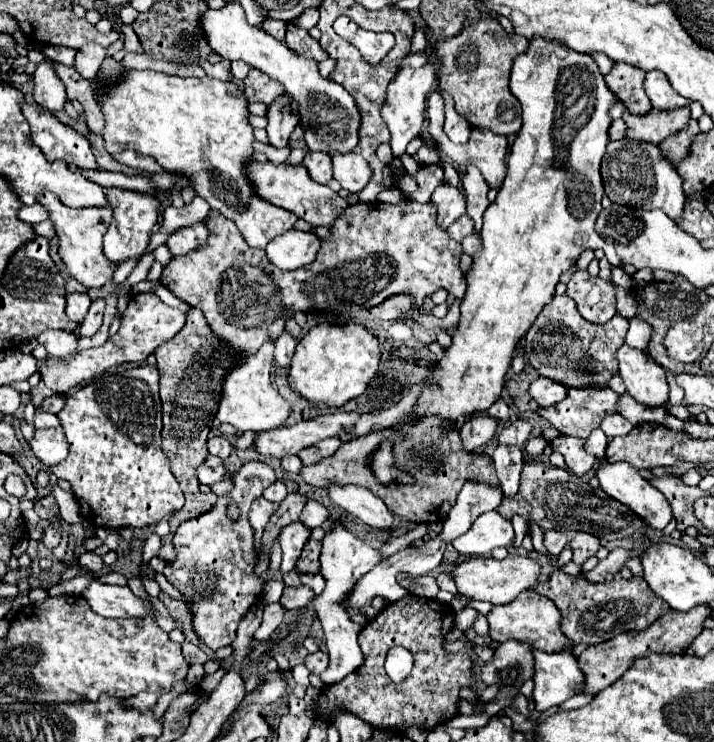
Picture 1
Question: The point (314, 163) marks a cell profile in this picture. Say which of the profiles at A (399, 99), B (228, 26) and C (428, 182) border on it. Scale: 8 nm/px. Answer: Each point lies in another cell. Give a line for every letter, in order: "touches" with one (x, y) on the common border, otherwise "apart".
A: apart
B: touches (321, 151)
C: apart

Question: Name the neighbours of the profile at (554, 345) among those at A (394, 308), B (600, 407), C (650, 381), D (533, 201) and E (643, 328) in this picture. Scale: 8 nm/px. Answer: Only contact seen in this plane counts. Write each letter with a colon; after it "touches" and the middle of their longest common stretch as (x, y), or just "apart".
A: apart
B: touches (579, 388)
C: touches (616, 357)
D: touches (535, 318)
E: touches (627, 330)

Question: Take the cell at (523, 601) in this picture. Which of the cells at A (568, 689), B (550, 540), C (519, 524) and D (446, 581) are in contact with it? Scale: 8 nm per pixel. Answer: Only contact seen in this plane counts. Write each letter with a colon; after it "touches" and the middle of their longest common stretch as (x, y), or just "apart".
A: touches (552, 652)
B: apart
C: apart
D: apart

